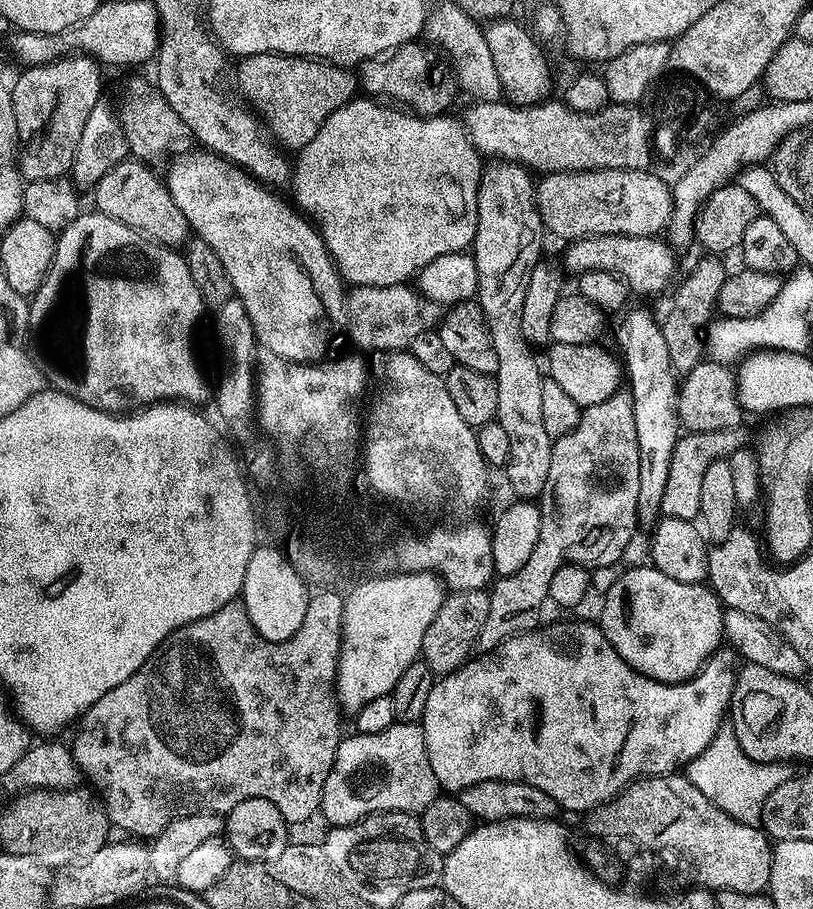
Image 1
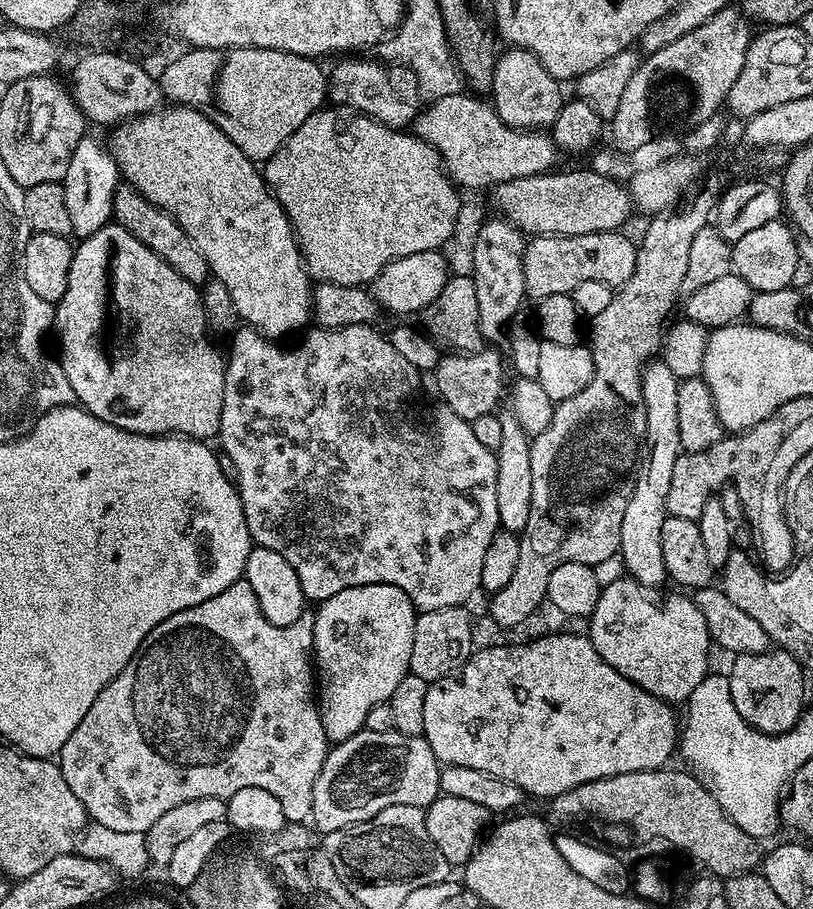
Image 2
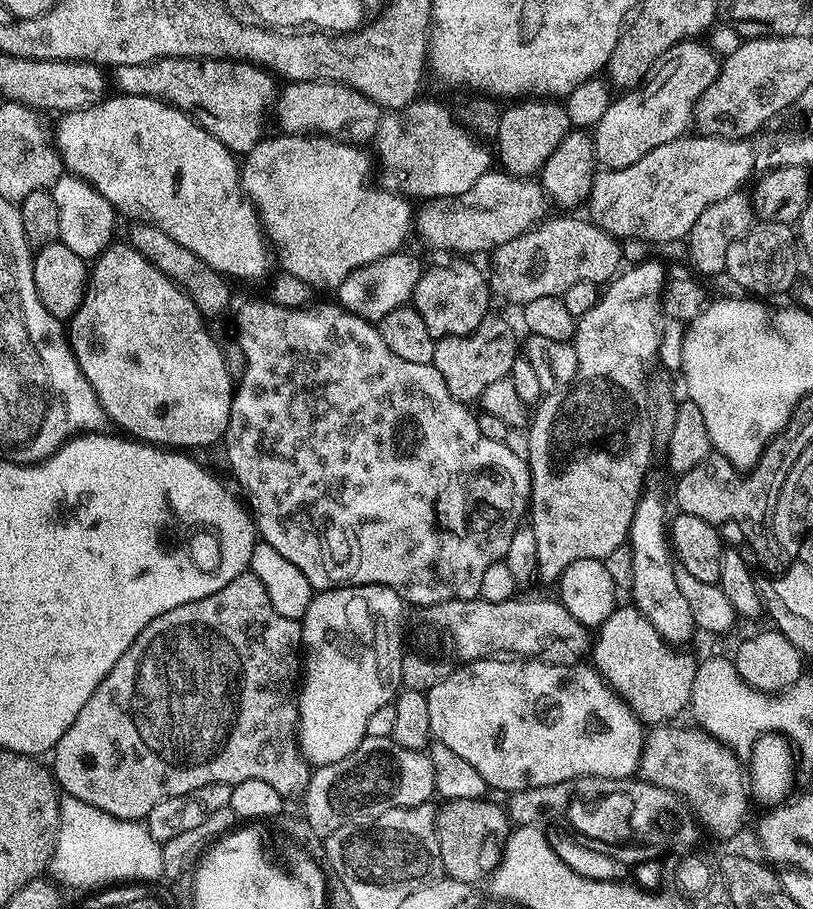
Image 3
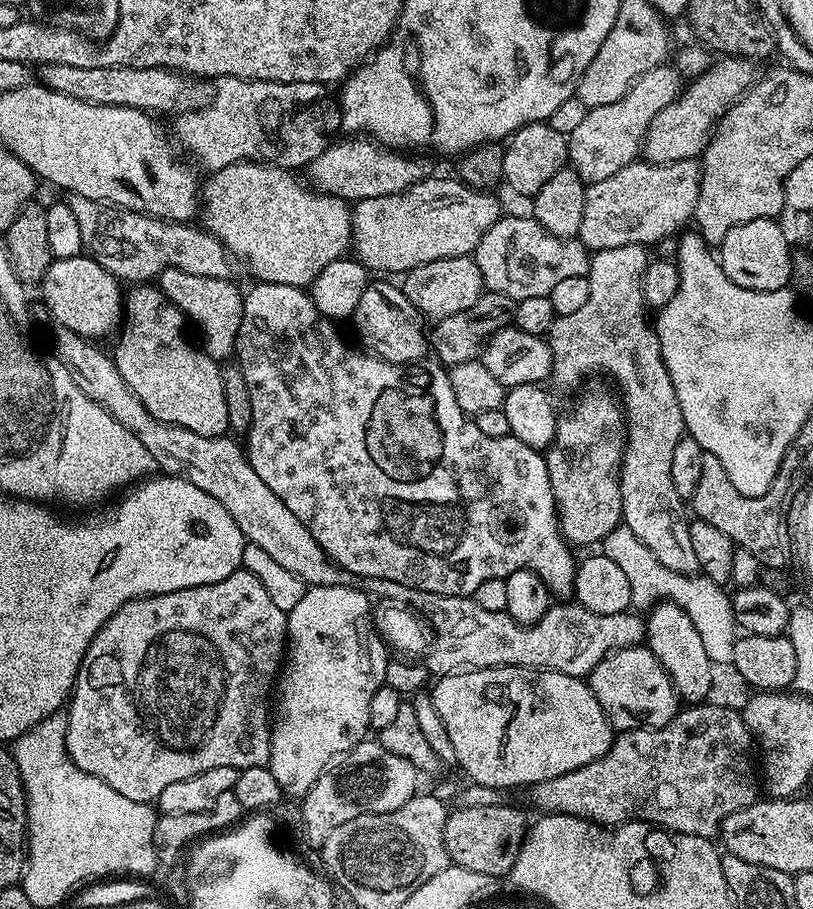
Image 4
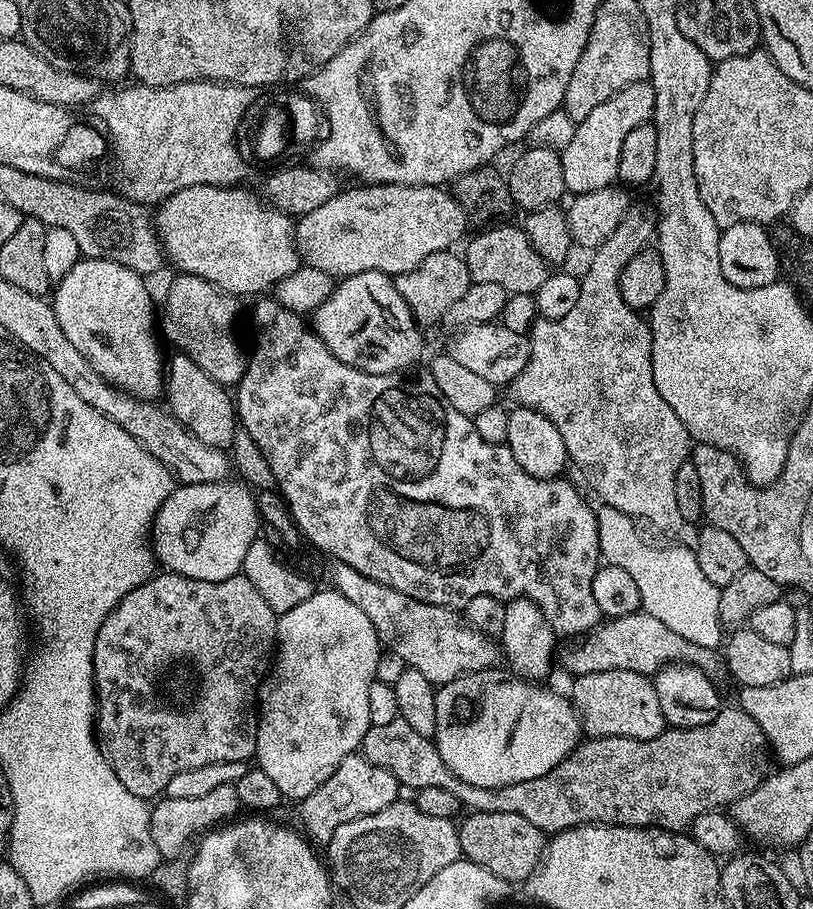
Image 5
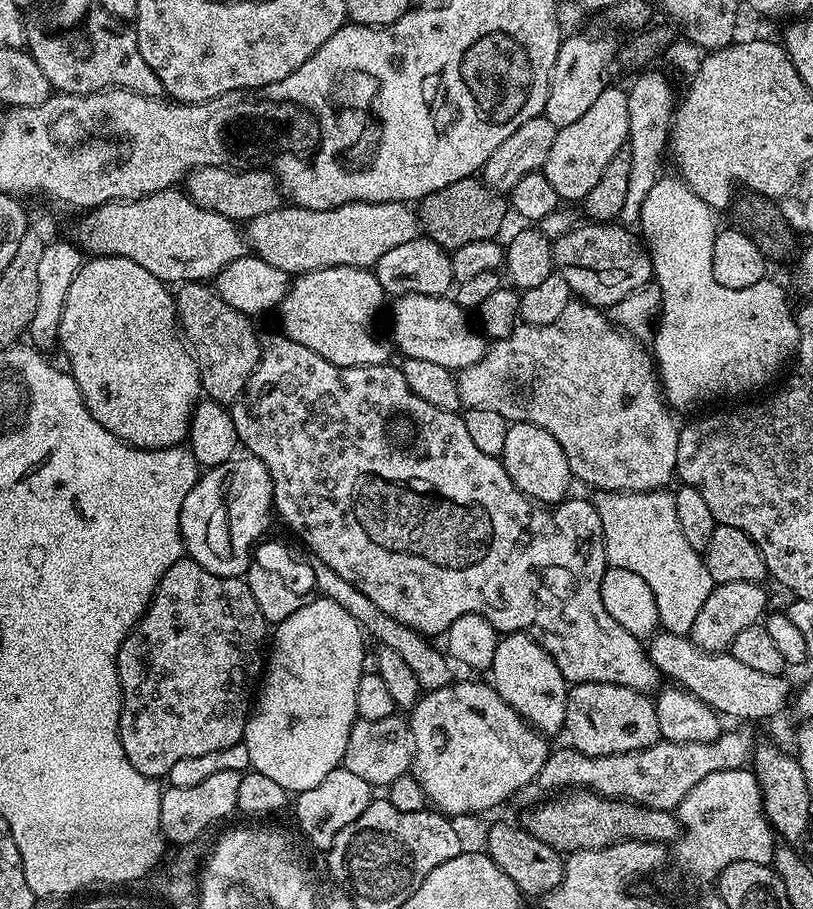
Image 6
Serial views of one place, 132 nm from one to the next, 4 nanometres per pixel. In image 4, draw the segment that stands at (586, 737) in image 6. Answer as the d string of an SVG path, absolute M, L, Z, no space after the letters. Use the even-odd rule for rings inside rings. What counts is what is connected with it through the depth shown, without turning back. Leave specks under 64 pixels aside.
M646 646L623 648L606 657L587 677L594 698L608 715L608 722L616 730L661 728L676 719L678 697L676 688L658 658Z

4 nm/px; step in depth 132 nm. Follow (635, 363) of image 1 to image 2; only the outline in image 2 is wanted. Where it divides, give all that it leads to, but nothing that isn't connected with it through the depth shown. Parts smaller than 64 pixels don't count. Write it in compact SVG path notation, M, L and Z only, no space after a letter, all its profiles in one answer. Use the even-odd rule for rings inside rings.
M656 358L644 365L644 375L640 378L640 389L642 390L644 409L646 410L646 438L644 439L646 445L646 459L641 463L637 471L636 485L630 494L630 502L626 502L626 515L622 518L622 534L620 535L620 551L618 554L624 560L625 573L627 573L631 579L637 580L639 584L660 586L660 583L665 583L665 581L668 580L668 567L666 566L664 555L662 554L662 522L669 516L668 507L666 506L666 494L670 494L670 477L674 475L674 462L678 462L682 451L680 439L678 438L678 381L674 374L670 374L670 366L666 366L663 359Z

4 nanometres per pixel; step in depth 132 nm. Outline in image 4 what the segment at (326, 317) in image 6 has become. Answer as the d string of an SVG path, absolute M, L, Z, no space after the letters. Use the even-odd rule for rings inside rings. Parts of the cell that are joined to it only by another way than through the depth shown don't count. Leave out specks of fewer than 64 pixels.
M369 283L356 307L354 323L356 332L360 335L359 343L379 360L411 366L423 361L424 351L429 351L430 336L429 333L424 333L425 321L419 310L406 298L403 287Z

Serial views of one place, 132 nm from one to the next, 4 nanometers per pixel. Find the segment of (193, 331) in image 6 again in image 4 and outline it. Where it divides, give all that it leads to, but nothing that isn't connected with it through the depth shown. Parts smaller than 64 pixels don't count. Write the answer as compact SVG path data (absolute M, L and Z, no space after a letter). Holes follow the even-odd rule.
M173 268L162 270L162 274L158 277L160 291L179 312L184 313L191 327L193 324L200 331L199 343L205 354L217 362L224 362L232 351L237 351L240 339L244 292L236 289L234 285L232 280L201 278L198 274L186 274L186 270Z

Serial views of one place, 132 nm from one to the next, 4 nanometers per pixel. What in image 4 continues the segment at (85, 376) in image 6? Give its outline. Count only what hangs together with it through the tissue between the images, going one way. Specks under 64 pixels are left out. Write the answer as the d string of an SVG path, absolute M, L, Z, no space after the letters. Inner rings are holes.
M87 254L65 260L53 259L42 281L44 304L59 327L74 330L74 334L86 336L96 342L99 336L111 337L122 320L121 281L117 280Z

